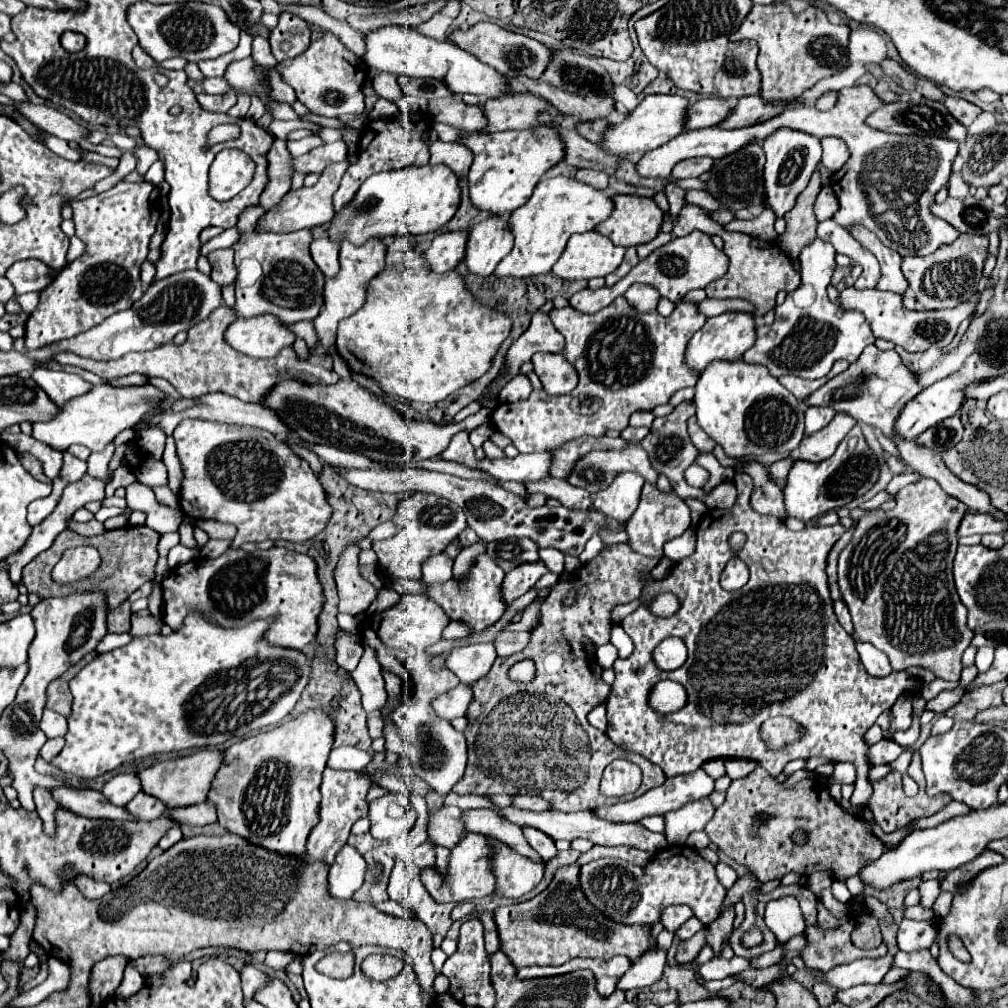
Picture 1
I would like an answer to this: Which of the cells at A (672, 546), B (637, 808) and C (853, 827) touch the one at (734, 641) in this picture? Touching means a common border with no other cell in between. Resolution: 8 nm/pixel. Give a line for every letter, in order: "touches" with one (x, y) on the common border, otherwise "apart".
A: touches (694, 548)
B: touches (683, 773)
C: touches (766, 771)

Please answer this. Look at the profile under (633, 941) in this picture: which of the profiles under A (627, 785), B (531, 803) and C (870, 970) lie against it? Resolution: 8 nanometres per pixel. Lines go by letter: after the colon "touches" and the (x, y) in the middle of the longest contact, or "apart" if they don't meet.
A: apart
B: apart
C: apart

